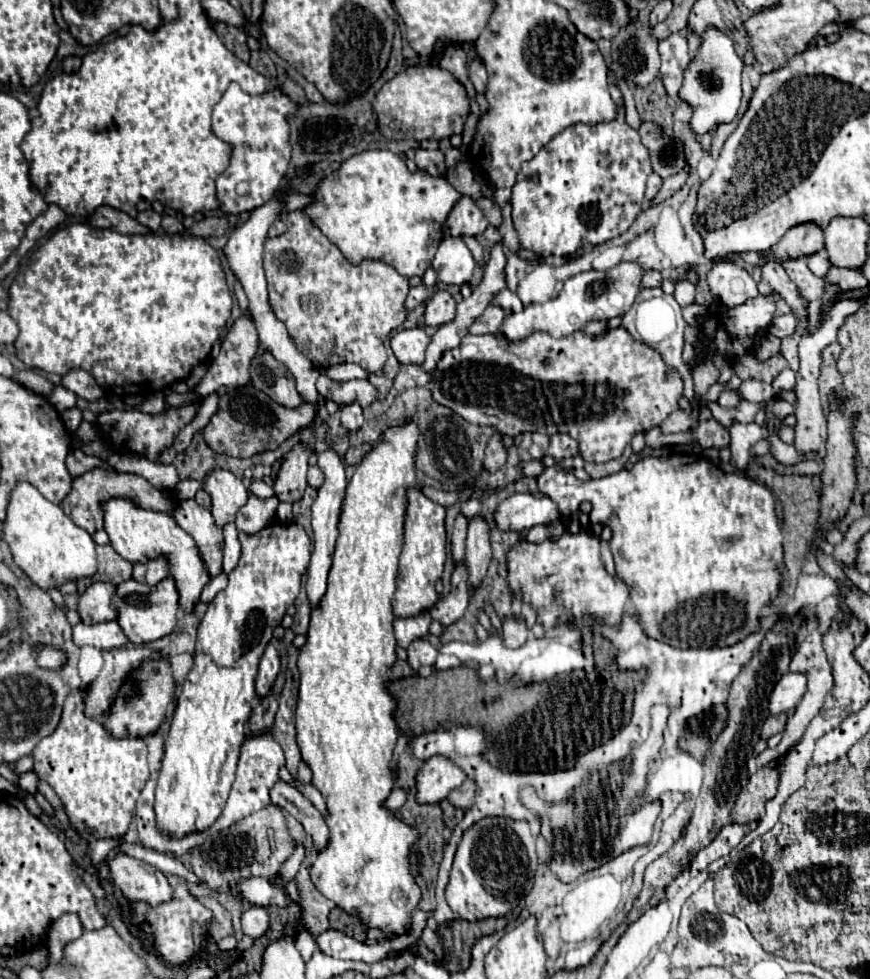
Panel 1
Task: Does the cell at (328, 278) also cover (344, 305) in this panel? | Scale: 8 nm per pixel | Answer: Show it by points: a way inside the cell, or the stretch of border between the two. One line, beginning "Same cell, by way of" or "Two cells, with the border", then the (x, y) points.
Same cell, by way of (336, 291)

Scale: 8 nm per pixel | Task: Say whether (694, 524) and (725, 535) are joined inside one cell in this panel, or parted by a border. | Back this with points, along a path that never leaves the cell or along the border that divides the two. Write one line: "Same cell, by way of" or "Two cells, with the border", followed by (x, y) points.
Same cell, by way of (713, 522)

